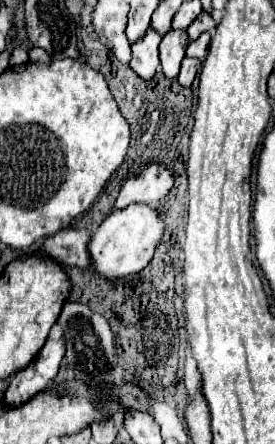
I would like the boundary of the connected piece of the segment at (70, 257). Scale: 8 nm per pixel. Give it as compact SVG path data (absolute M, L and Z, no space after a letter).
M62 229L56 235L46 237L44 243L40 245L38 253L44 257L48 255L48 257L56 259L58 263L76 265L76 267L86 269L90 263L88 249L86 249L88 239L90 239L90 235L84 229L80 229L80 231L78 229Z

